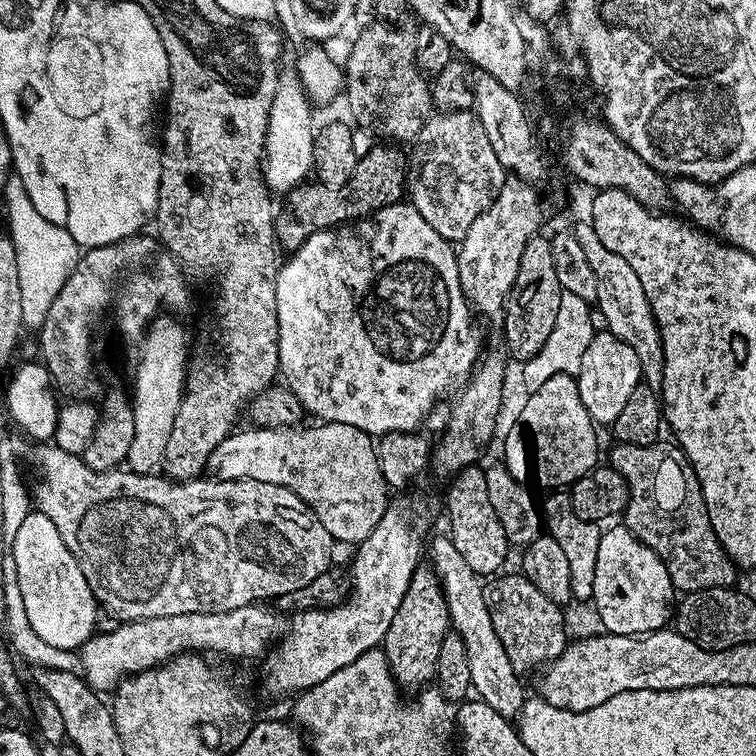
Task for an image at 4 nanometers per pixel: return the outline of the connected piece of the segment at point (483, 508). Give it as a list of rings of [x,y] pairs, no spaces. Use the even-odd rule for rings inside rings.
[[[480,466],[464,468],[451,477],[448,488],[448,528],[454,546],[466,563],[481,578],[492,578],[503,569],[508,560],[510,545],[498,514],[490,502],[490,490],[486,486],[485,469]]]

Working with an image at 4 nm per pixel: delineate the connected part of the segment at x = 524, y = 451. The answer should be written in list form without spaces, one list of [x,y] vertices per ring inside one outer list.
[[[558,374],[542,382],[542,386],[538,386],[538,390],[531,392],[527,398],[529,400],[521,406],[504,440],[503,467],[519,484],[541,484],[548,488],[544,490],[560,490],[571,486],[598,464],[598,428],[592,423],[586,406],[582,406],[576,378]]]

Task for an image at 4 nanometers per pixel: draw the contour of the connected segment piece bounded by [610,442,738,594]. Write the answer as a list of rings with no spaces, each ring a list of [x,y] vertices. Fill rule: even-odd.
[[[664,443],[615,445],[610,464],[626,478],[628,487],[628,504],[622,513],[623,527],[658,554],[677,593],[731,587],[737,583],[738,569],[732,559],[725,556],[724,547],[710,526],[704,495],[692,465],[675,443]]]

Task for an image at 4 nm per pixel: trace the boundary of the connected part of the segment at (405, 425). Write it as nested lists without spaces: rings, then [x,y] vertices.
[[[410,202],[391,204],[371,216],[345,223],[322,232],[315,232],[297,252],[287,257],[288,261],[279,265],[276,273],[276,309],[278,310],[278,358],[279,375],[287,391],[299,400],[305,413],[325,424],[345,424],[379,438],[388,432],[415,433],[420,423],[427,418],[436,400],[444,395],[455,393],[464,387],[472,375],[480,352],[480,328],[472,321],[474,309],[463,294],[459,284],[459,268],[456,261],[457,249],[449,241],[439,236],[438,231],[422,218],[422,214]]]

